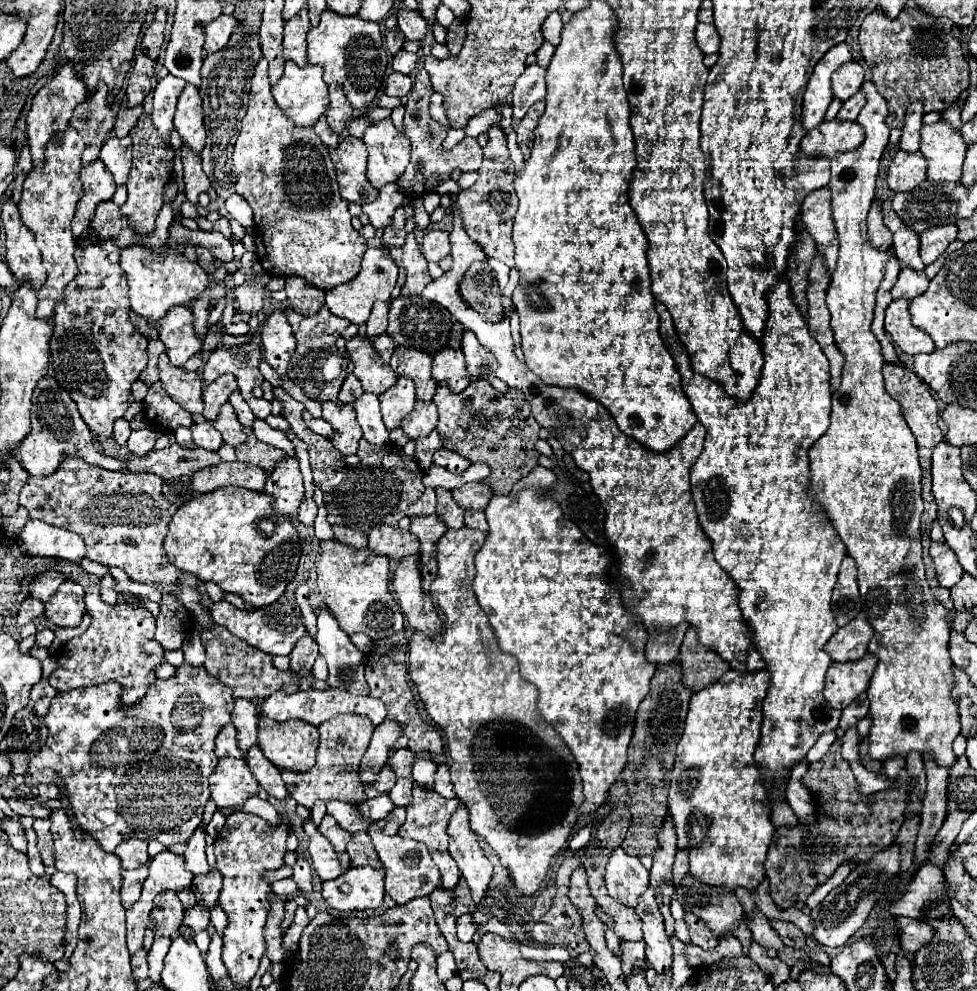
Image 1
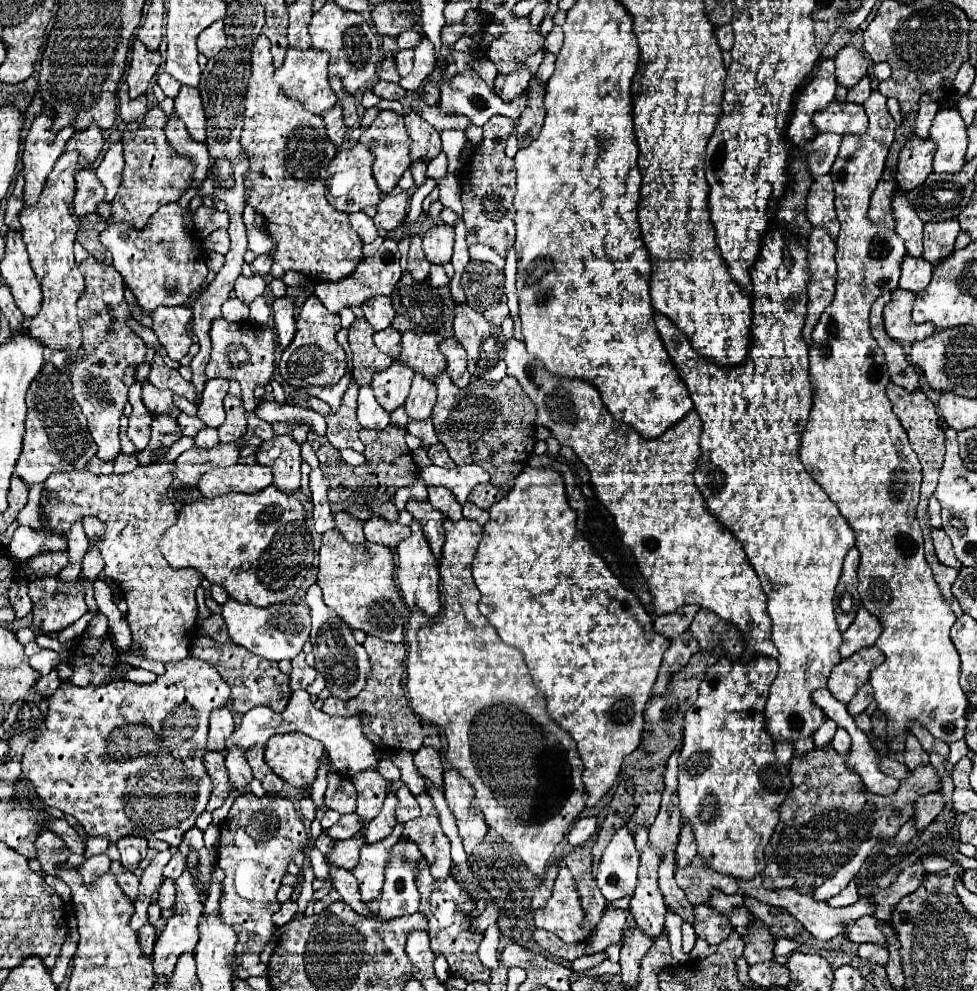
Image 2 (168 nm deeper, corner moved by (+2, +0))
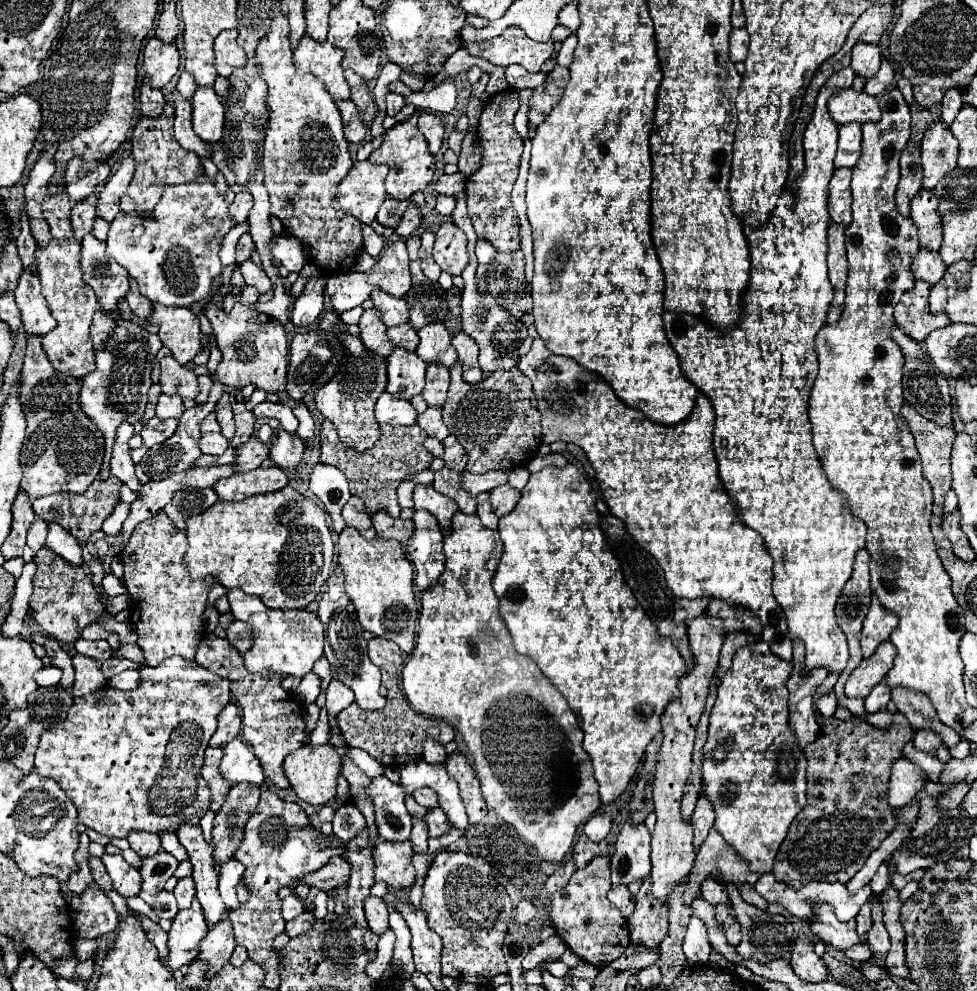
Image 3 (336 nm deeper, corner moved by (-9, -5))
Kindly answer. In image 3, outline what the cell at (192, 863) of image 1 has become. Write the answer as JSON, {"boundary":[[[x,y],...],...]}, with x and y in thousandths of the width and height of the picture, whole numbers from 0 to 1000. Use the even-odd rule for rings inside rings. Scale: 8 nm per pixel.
{"boundary":[[[203,910],[192,918],[184,918],[176,928],[176,936],[172,940],[172,979],[180,981],[188,973],[199,971],[203,953],[211,940],[213,934],[209,930],[209,922]]]}

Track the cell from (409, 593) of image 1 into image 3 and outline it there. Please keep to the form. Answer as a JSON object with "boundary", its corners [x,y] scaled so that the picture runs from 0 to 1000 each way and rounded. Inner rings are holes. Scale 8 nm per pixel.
{"boundary":[[[426,515],[424,519],[424,539],[418,547],[418,561],[424,567],[424,587],[430,597],[440,595],[454,575],[452,539],[448,527],[436,515]]]}

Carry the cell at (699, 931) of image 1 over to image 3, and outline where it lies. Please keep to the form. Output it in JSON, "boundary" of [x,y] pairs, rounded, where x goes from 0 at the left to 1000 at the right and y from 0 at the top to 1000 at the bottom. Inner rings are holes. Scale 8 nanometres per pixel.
{"boundary":[[[737,928],[739,936],[741,936],[741,942],[743,942],[743,949],[747,955],[755,955],[755,951],[759,949],[759,940],[757,940],[757,932],[755,930],[741,930]]]}

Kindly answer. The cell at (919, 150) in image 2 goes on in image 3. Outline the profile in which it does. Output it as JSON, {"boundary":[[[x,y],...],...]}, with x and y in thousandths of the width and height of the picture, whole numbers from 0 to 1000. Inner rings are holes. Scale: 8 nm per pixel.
{"boundary":[[[962,121],[948,131],[942,143],[942,157],[946,172],[946,192],[954,192],[970,174],[979,170],[981,143],[970,131],[970,127],[966,127]]]}

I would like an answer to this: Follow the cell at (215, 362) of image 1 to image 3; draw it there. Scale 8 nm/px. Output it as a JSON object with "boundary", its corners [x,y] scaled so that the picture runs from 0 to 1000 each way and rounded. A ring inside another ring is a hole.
{"boundary":[[[242,305],[240,313],[235,317],[229,317],[225,309],[211,309],[211,319],[217,327],[221,347],[227,355],[227,365],[221,375],[221,383],[229,390],[244,390],[250,392],[252,387],[260,387],[262,392],[268,392],[272,396],[289,396],[293,394],[293,371],[295,371],[295,343],[291,329],[272,317],[264,317],[258,313],[258,309],[250,309],[248,305]]]}

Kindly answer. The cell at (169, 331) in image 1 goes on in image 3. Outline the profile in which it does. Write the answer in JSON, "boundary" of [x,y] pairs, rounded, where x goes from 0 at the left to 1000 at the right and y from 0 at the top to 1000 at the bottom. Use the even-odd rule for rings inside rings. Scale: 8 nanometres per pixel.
{"boundary":[[[158,307],[154,327],[162,329],[162,341],[184,367],[197,365],[207,353],[203,319],[194,311],[170,311]]]}

